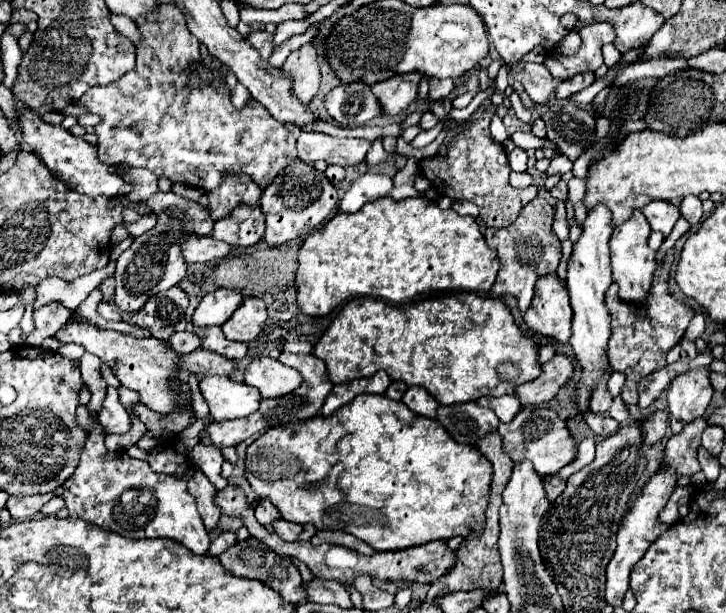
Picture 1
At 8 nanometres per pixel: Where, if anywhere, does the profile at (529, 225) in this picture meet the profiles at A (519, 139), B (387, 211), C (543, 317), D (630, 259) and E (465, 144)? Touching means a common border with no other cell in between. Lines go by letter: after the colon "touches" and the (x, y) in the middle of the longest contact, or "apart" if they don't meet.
A: apart
B: touches (499, 261)
C: touches (534, 291)
D: apart
E: touches (515, 219)

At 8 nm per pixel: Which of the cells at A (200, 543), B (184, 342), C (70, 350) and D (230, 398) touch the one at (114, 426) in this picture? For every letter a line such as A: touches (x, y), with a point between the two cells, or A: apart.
A: touches (100, 423)
B: apart
C: apart
D: apart

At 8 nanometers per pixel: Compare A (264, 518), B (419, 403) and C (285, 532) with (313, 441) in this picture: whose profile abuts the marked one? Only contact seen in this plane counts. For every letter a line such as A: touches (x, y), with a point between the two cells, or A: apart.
A: touches (273, 505)
B: touches (416, 412)
C: touches (291, 521)

